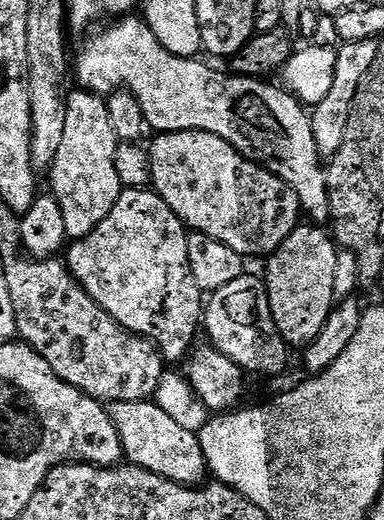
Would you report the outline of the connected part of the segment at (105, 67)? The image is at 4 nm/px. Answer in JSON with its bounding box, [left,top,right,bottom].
[74,17,332,225]

